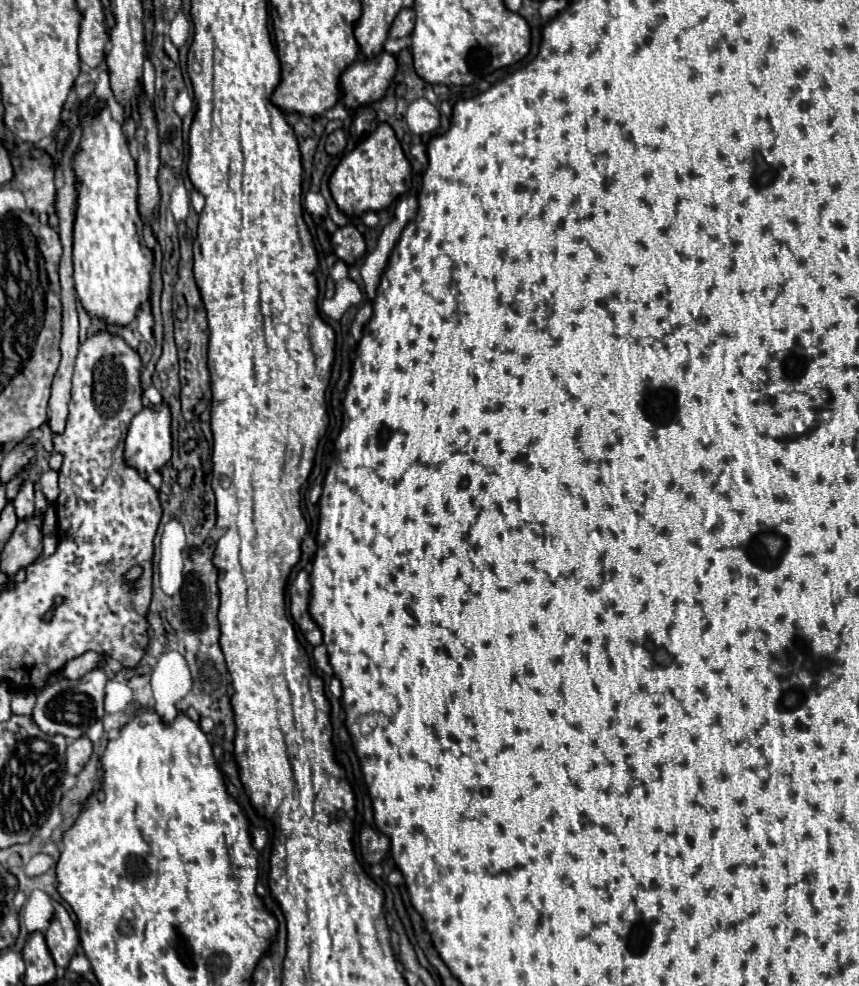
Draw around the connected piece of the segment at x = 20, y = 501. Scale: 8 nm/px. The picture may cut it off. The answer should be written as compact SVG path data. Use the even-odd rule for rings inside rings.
M28 479L22 483L22 489L16 495L16 499L14 499L14 507L16 507L16 515L18 515L20 521L36 515L36 507L34 507L34 485Z

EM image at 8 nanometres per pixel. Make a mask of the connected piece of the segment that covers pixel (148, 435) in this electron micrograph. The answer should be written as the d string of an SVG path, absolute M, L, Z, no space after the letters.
M166 403L144 407L130 423L130 429L126 433L124 441L124 461L128 467L134 467L140 477L148 479L152 473L162 471L162 467L170 461L172 449L170 449L172 437L170 437L170 409Z

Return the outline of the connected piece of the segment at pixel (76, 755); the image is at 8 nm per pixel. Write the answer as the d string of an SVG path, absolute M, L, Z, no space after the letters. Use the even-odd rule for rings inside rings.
M86 735L72 741L66 751L66 771L70 775L78 775L82 771L84 763L88 761L90 753L92 753L92 741Z

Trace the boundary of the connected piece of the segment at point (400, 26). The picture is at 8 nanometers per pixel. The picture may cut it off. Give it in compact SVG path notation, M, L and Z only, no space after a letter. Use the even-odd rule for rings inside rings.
M402 9L398 13L398 17L394 19L392 27L390 27L390 39L402 39L402 37L410 37L414 29L414 11L412 9Z

